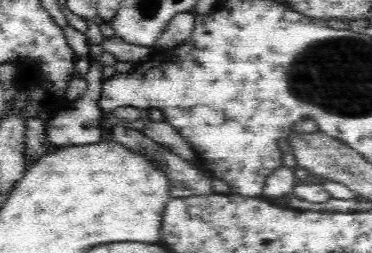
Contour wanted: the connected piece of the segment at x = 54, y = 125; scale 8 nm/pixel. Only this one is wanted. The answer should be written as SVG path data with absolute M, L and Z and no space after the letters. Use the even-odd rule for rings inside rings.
M93 54L88 56L90 58L90 68L86 76L83 77L87 82L87 91L82 99L70 101L66 107L57 111L57 115L53 115L51 121L47 123L47 140L49 140L49 144L54 144L58 147L85 146L95 145L95 143L103 141L101 123L105 114L99 108L102 90L99 62Z

